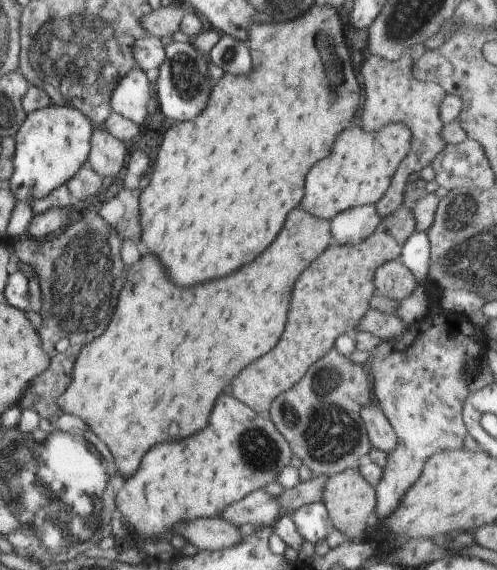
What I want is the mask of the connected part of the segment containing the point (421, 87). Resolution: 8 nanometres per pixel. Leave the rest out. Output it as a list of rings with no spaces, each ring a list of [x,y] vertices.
[[[409,51],[405,52],[397,61],[383,60],[379,56],[369,54],[363,67],[365,79],[365,101],[363,101],[363,115],[361,121],[365,129],[379,129],[383,125],[403,123],[411,131],[411,146],[409,153],[395,171],[387,192],[375,203],[375,211],[380,219],[391,217],[400,206],[403,206],[404,187],[407,182],[417,179],[417,174],[427,166],[432,166],[435,157],[446,147],[447,143],[441,137],[444,129],[441,121],[440,106],[446,90],[441,85],[431,81],[418,81],[412,75],[412,58]]]

